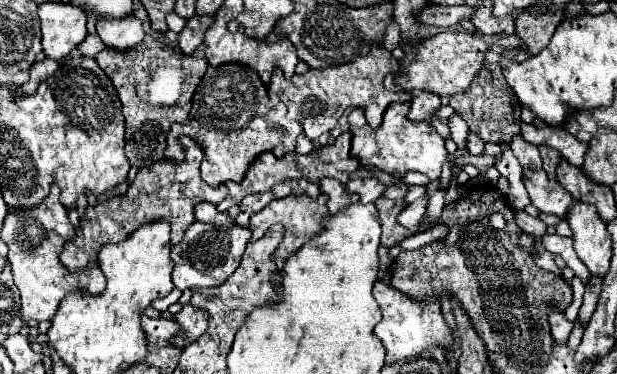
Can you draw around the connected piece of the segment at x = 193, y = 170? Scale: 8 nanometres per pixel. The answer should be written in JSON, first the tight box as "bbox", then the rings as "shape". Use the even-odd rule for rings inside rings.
{"bbox":[61,136,227,270],"shape":[[[181,136],[179,142],[185,152],[183,162],[175,164],[165,158],[153,164],[151,168],[143,168],[137,172],[137,176],[133,178],[133,182],[129,184],[123,196],[111,196],[107,200],[95,202],[95,206],[87,206],[85,216],[79,220],[79,228],[75,228],[75,236],[63,246],[63,252],[61,252],[61,262],[69,270],[79,270],[79,268],[85,268],[87,264],[97,262],[97,254],[103,244],[121,242],[129,238],[129,234],[133,234],[143,222],[153,222],[157,218],[169,218],[171,242],[177,244],[181,236],[185,234],[185,228],[195,222],[193,204],[203,200],[211,204],[219,204],[227,196],[227,188],[223,184],[213,188],[201,178],[199,174],[199,166],[203,160],[201,144],[187,136]]]}

